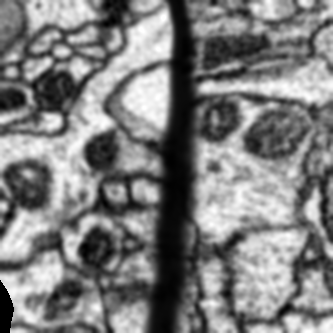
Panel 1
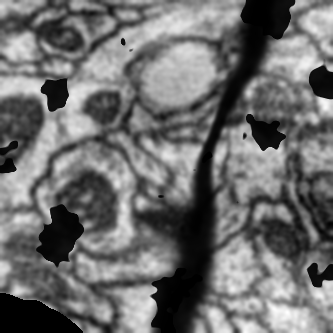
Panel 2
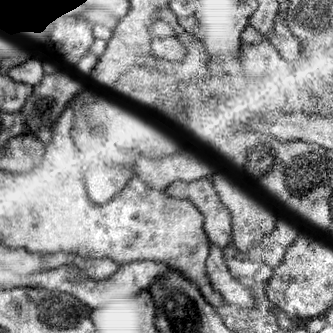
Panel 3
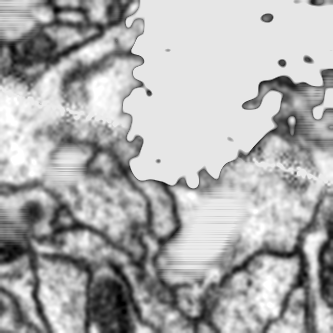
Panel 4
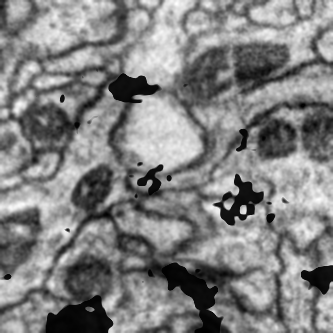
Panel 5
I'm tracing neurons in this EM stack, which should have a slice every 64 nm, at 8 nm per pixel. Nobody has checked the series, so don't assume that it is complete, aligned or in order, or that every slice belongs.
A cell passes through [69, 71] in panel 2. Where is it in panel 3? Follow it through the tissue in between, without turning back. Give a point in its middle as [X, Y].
[21, 153]

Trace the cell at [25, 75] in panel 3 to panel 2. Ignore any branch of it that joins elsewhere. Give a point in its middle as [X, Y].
[81, 4]

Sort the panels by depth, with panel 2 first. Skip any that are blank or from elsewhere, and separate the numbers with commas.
2, 5, 1, 4, 3

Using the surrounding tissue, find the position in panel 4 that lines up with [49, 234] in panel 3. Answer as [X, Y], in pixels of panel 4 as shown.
[13, 172]

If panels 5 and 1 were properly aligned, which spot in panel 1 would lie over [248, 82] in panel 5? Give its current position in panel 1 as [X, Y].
[210, 69]

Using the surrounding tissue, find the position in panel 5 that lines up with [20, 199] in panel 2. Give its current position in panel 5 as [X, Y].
[33, 292]

